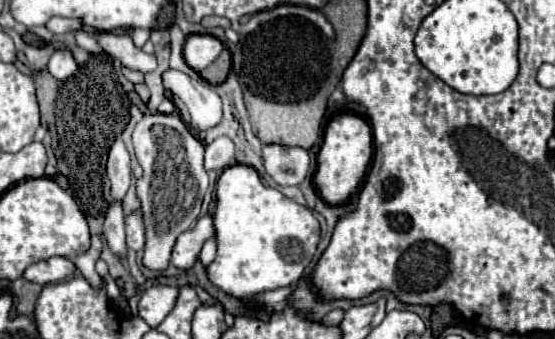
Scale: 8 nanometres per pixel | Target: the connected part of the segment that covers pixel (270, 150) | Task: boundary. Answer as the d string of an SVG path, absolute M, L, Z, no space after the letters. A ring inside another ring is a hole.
M271 143L271 145L263 145L261 157L263 157L267 175L271 175L277 185L299 185L309 173L309 153L301 147L287 147L287 145Z

